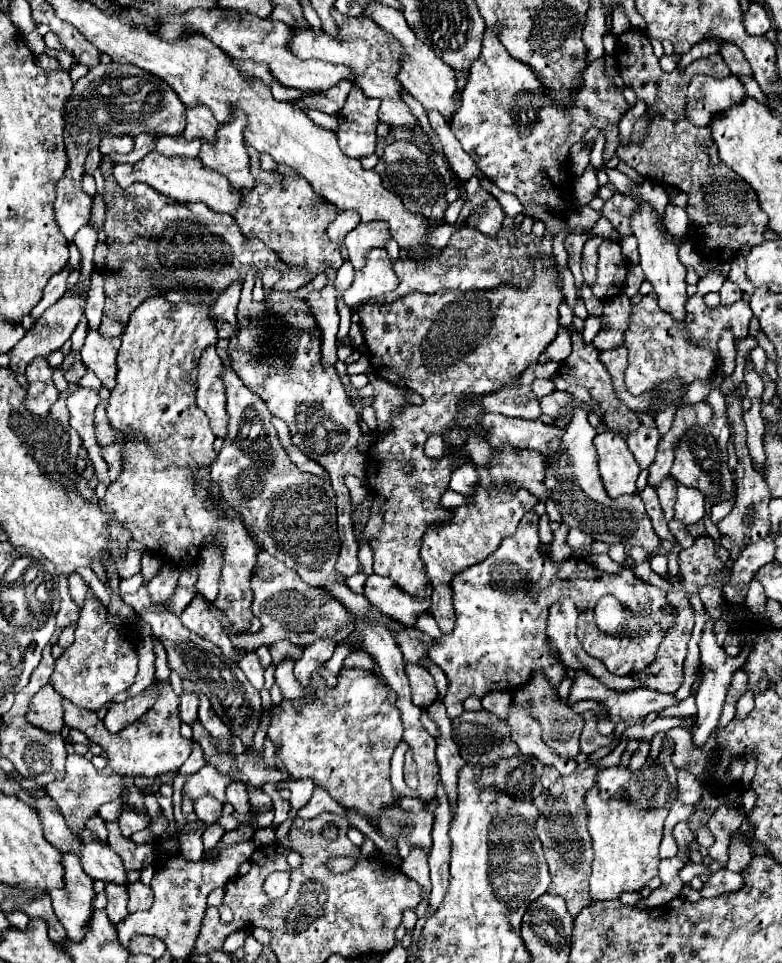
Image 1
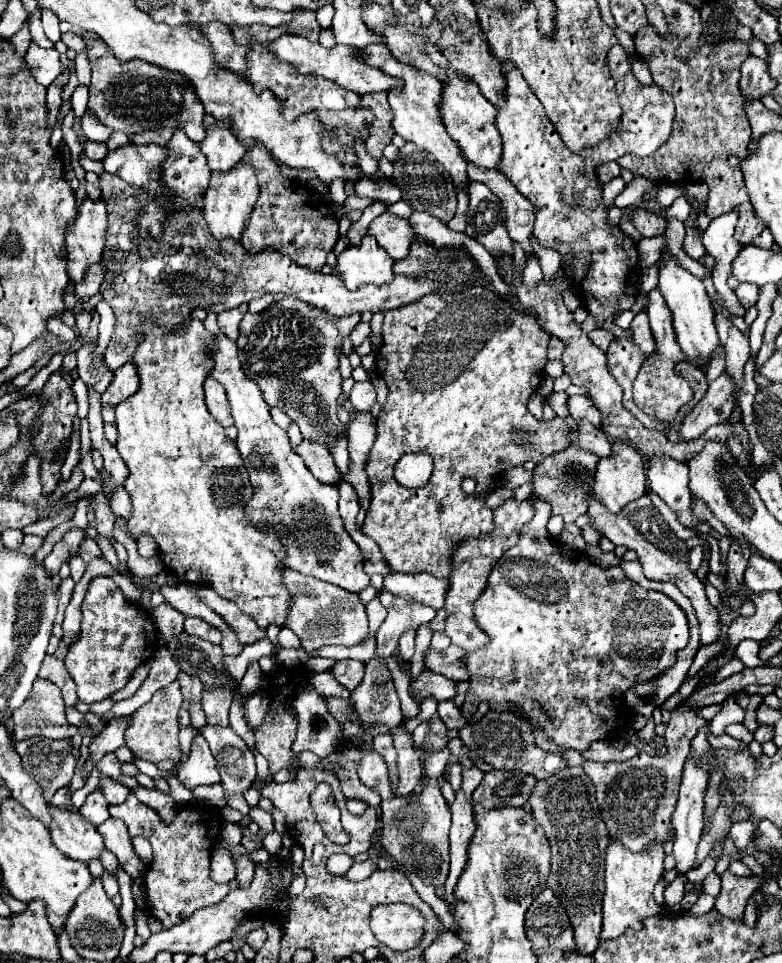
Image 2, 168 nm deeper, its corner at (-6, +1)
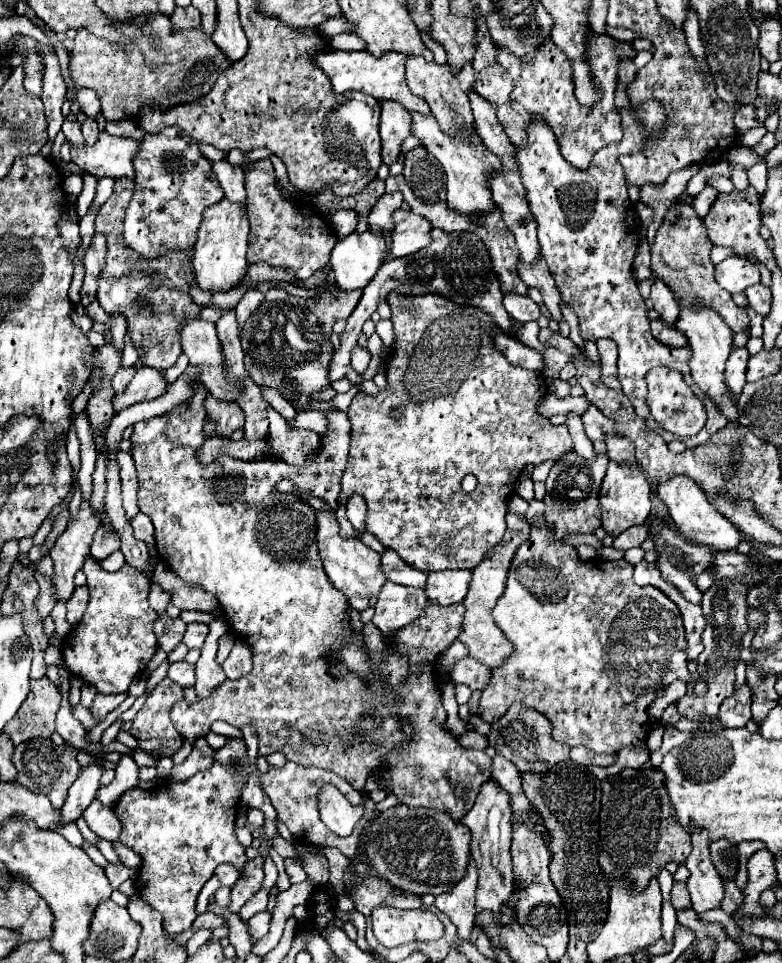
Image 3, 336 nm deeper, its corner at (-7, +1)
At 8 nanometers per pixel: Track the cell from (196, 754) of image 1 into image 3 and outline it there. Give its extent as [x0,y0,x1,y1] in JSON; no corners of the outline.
[114,761,248,933]

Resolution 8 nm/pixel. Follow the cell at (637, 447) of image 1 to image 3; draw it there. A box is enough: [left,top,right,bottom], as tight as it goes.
[656,475,742,551]

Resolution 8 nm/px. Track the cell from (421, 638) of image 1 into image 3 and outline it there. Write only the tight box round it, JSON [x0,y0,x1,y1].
[450,655,490,691]

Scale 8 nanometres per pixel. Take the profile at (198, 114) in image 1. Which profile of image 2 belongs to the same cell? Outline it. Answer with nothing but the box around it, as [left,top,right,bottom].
[199,127,245,171]

